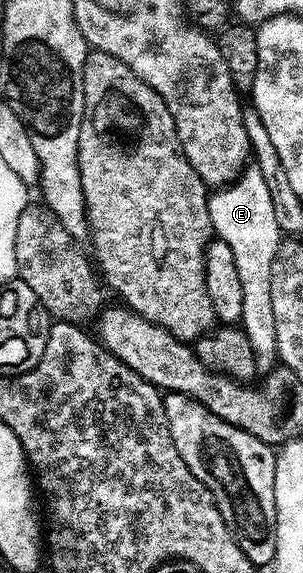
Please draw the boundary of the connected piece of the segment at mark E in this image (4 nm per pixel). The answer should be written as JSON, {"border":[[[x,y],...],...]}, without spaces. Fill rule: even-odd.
{"border":[[[247,166],[244,171],[226,187],[209,193],[210,221],[214,227],[214,236],[228,242],[232,254],[236,257],[236,270],[240,273],[240,286],[244,289],[244,310],[240,326],[248,334],[252,342],[252,350],[256,354],[259,373],[265,374],[275,367],[278,360],[276,346],[276,314],[272,314],[272,262],[284,239],[284,233],[276,226],[276,210],[272,210],[272,194],[268,194],[268,182],[264,182],[264,174],[256,166]]]}

